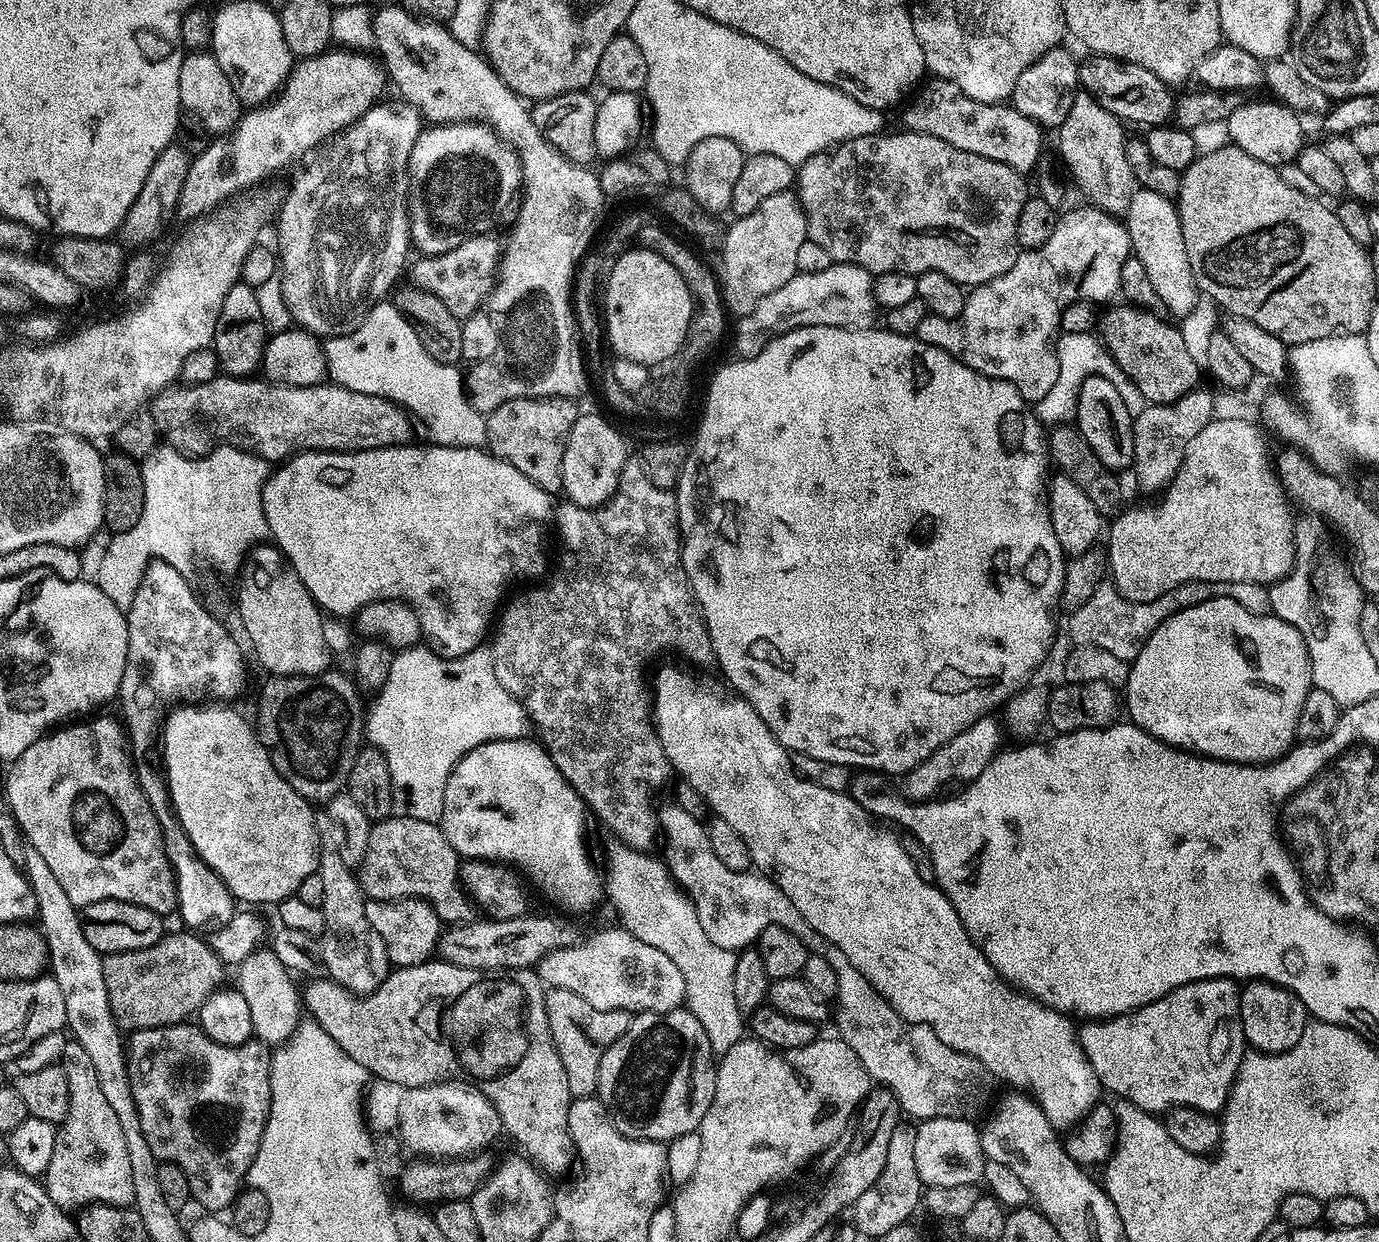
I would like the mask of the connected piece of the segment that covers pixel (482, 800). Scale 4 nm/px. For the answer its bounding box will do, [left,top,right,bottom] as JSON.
[440,748,606,912]

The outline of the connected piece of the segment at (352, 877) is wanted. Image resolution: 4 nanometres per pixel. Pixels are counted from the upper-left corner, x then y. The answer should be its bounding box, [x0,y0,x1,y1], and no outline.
[318,858,390,998]

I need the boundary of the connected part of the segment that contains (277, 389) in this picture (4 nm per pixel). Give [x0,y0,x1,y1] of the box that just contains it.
[150,374,413,462]

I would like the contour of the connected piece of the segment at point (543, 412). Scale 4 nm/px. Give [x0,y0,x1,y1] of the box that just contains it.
[486,396,582,494]

